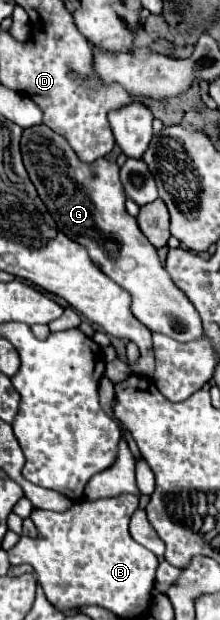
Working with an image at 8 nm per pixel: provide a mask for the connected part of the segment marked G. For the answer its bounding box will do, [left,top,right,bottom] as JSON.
[21,124,201,342]

